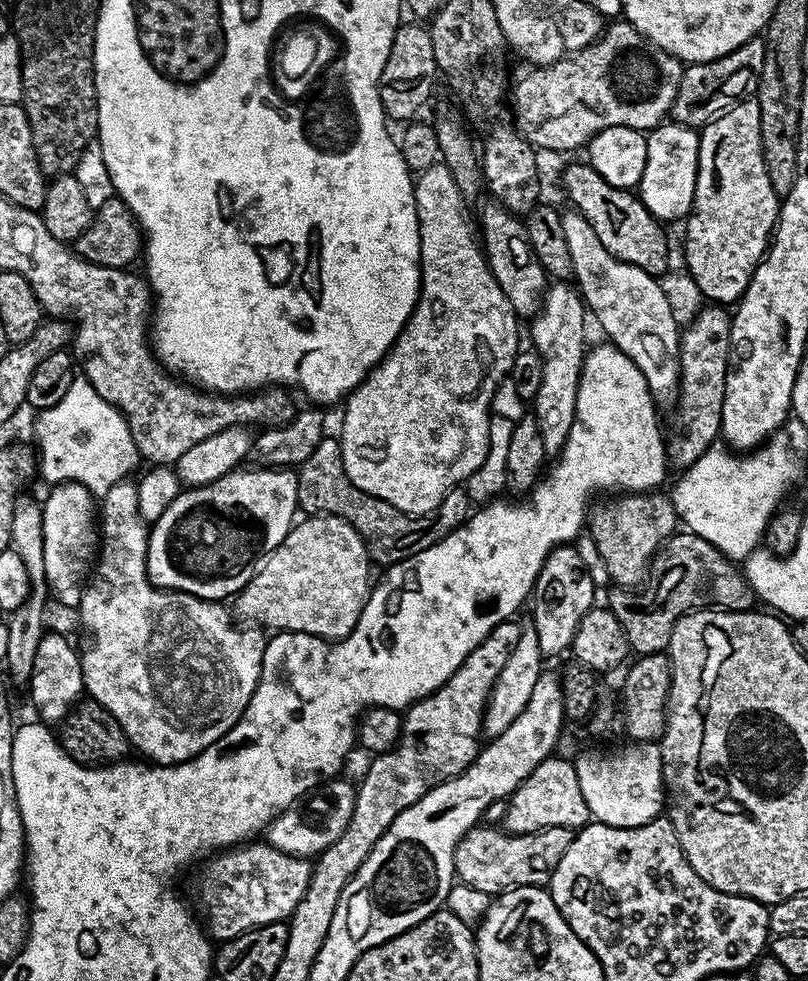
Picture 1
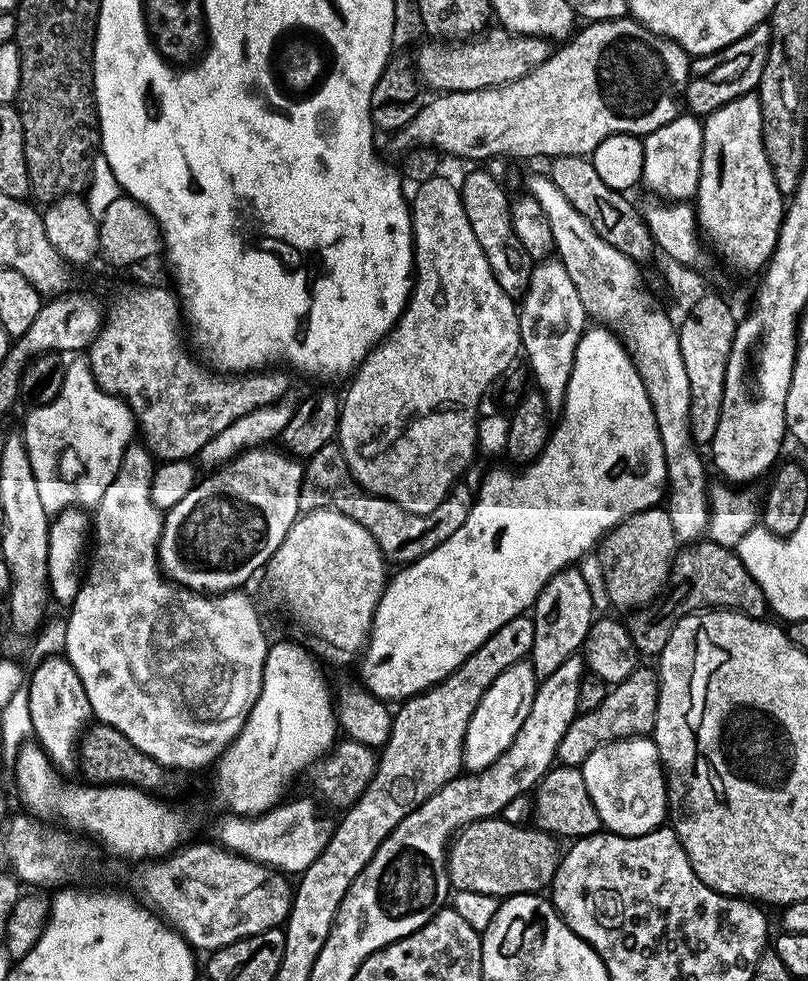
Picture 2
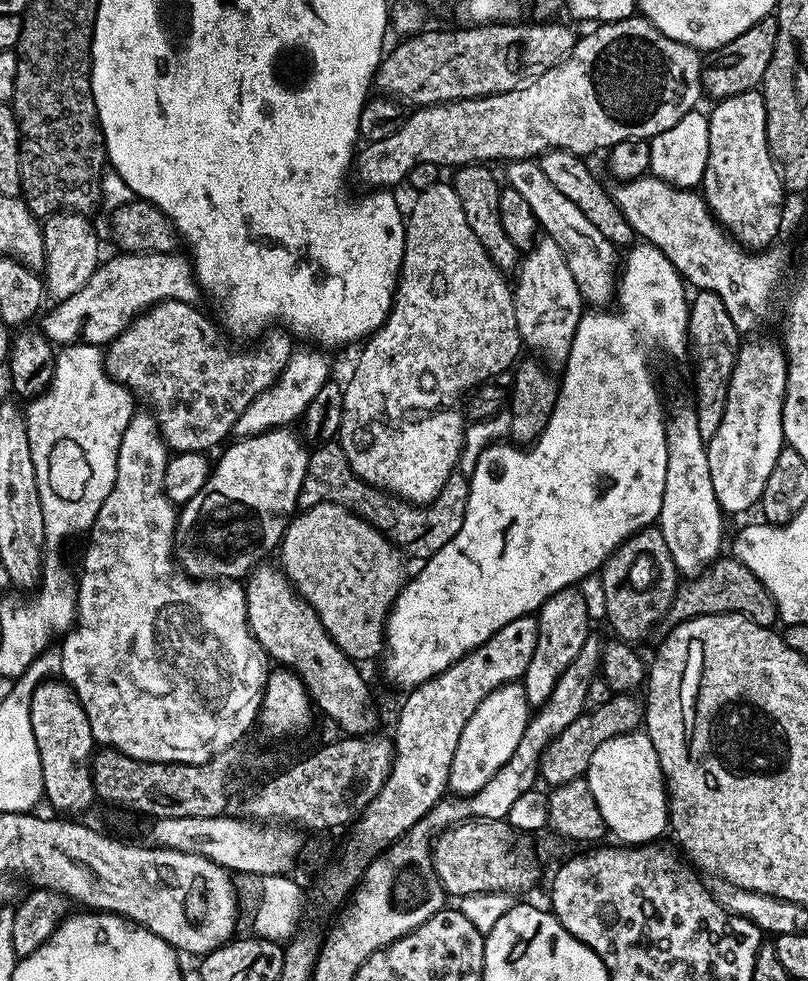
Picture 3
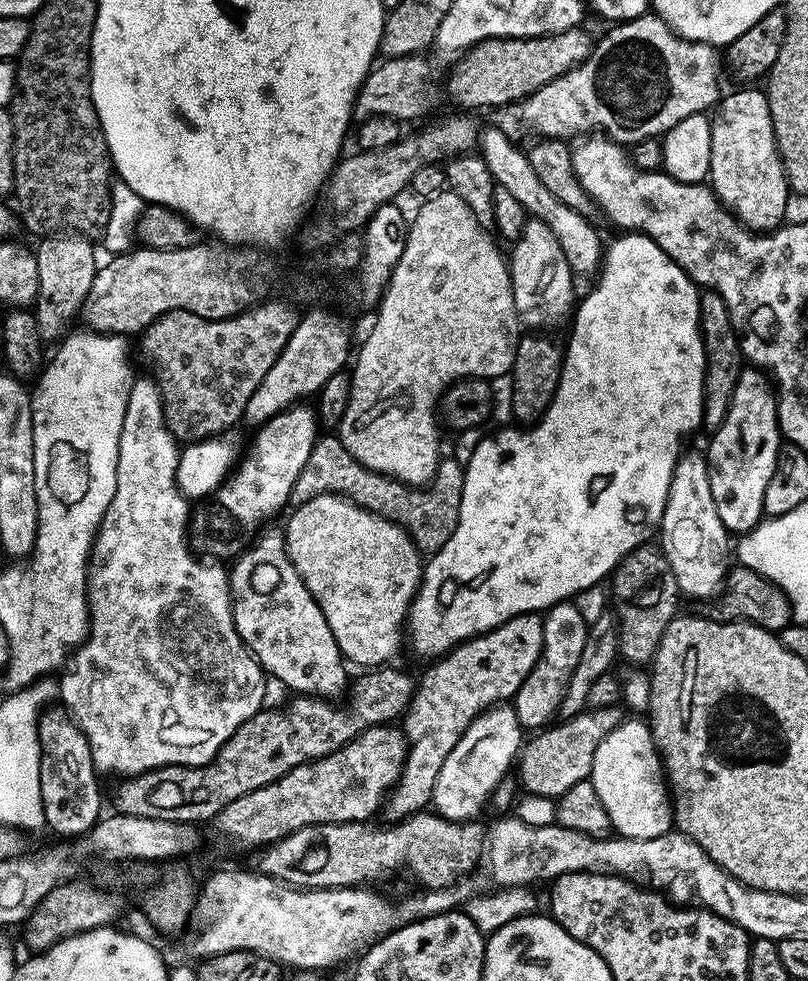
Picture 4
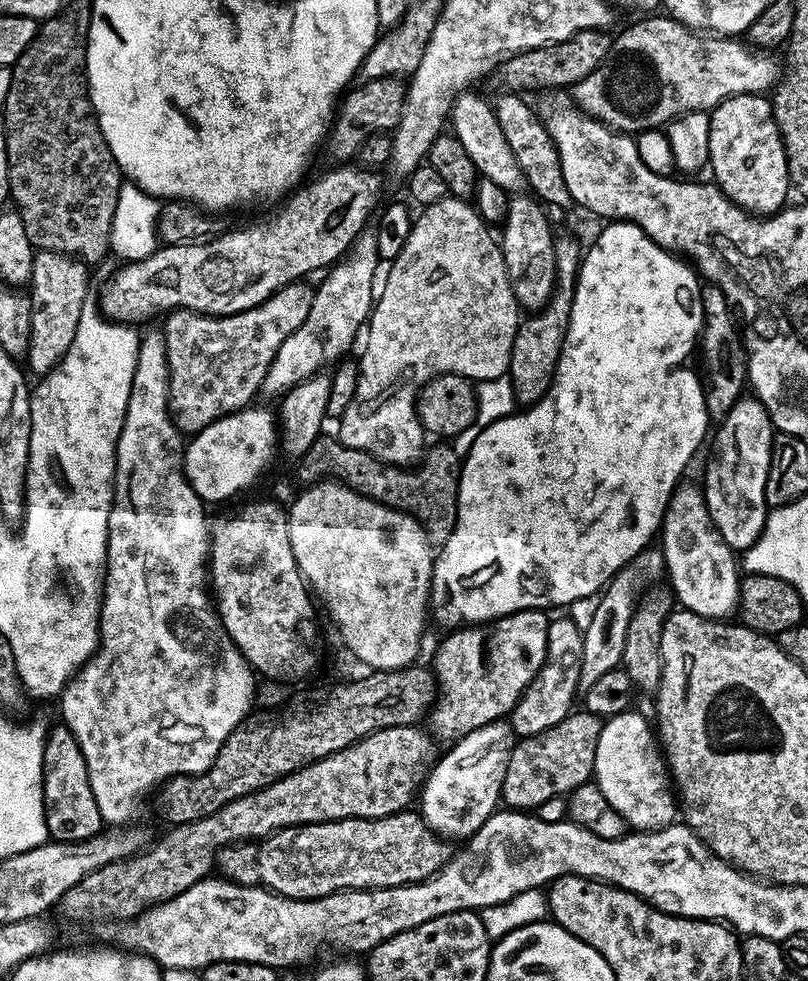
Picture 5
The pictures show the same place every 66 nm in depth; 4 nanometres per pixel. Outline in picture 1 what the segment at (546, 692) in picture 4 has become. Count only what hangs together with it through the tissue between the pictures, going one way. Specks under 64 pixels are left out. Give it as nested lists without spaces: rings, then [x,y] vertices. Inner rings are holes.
[[[557,546],[544,560],[530,597],[530,623],[538,634],[538,646],[545,657],[567,653],[572,647],[577,628],[583,616],[597,603],[598,590],[582,562],[575,546]]]

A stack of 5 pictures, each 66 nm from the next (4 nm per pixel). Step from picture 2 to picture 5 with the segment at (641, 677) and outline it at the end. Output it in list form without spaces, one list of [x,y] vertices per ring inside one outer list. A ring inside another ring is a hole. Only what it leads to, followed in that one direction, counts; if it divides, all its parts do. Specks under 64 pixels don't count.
[[[576,710],[562,722],[558,722],[558,726],[550,726],[550,730],[542,730],[542,734],[523,737],[508,763],[502,793],[503,803],[512,810],[536,810],[542,802],[546,802],[546,798],[554,798],[565,791],[564,780],[587,781],[594,768],[590,758],[596,755],[601,727],[601,717]],[[524,779],[528,779],[528,788],[520,781]]]

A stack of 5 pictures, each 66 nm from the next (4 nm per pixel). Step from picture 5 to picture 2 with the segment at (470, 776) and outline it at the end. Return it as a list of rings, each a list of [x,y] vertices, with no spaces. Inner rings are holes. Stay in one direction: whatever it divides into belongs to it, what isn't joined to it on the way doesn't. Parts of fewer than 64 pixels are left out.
[[[527,659],[502,670],[502,674],[490,682],[466,726],[463,767],[469,773],[489,768],[512,745],[518,730],[522,730],[522,722],[526,722],[526,714],[530,714],[530,706],[534,706],[537,683],[537,674]]]

